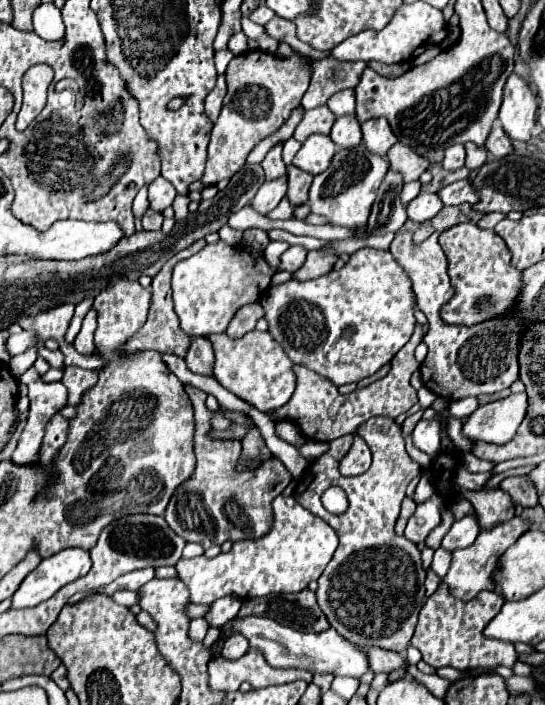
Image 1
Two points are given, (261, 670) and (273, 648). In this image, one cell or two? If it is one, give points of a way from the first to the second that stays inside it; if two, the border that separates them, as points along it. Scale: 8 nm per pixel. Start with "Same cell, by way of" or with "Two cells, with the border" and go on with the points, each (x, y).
Two cells, with the border (250, 648), (261, 651), (271, 667), (277, 669), (304, 669), (310, 671), (312, 676)

